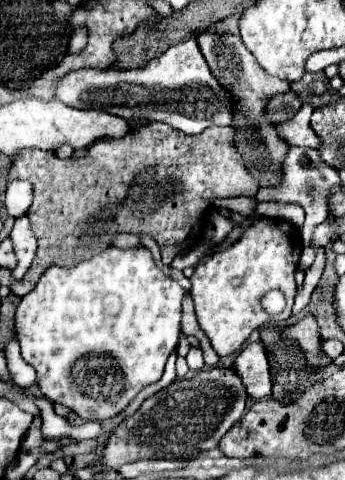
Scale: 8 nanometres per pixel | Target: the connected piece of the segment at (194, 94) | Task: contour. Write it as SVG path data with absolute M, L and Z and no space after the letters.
M196 39L174 45L144 69L78 69L56 83L54 97L74 109L98 109L122 119L154 119L172 125L184 135L198 135L208 125L230 125L232 101L212 77Z

